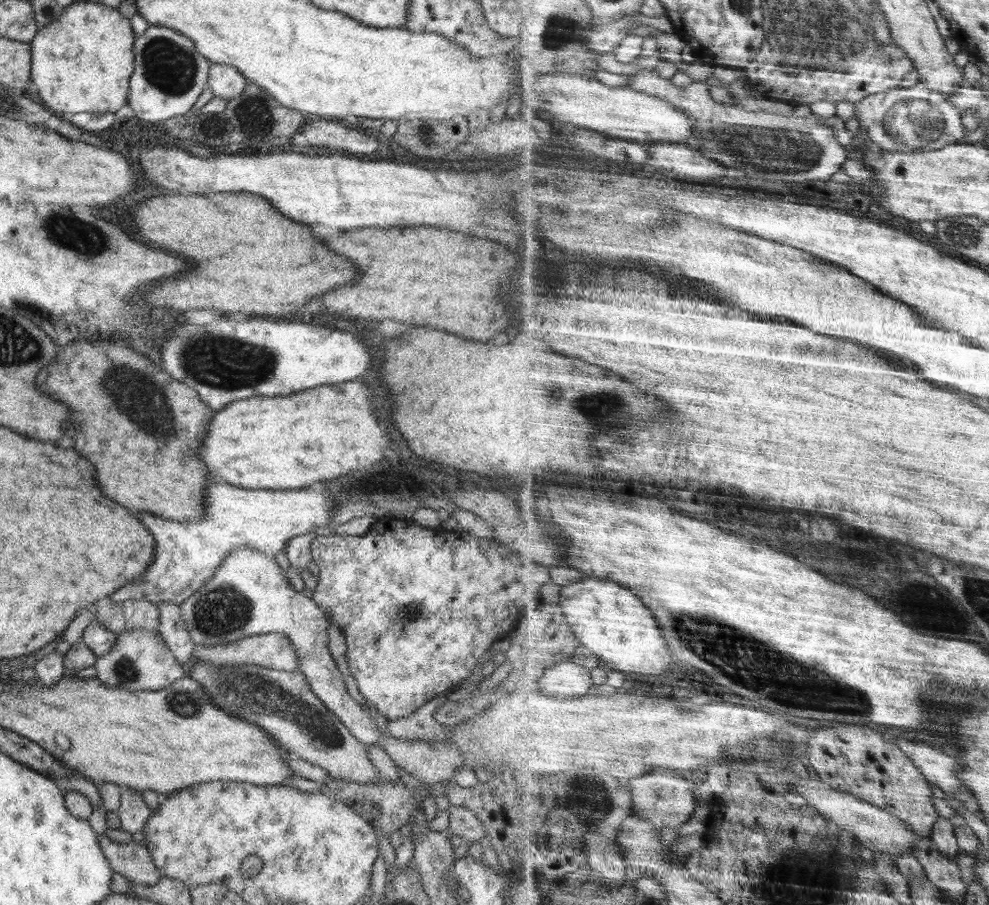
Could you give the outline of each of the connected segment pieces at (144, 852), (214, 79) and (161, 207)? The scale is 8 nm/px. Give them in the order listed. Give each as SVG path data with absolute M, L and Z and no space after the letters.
M105 834L98 835L98 841L102 847L102 853L106 855L106 861L115 874L126 876L130 881L146 886L155 885L162 878L146 846L136 844L134 841L118 844Z
M214 63L210 65L207 88L218 98L225 101L238 98L248 82L247 78L233 66Z
M166 192L148 198L146 204L140 202L134 206L132 220L138 228L144 243L150 242L182 254L190 258L194 266L182 272L178 278L162 280L154 286L144 302L152 306L166 306L178 310L200 310L200 308L216 308L222 312L244 312L244 314L286 314L294 308L302 308L314 296L320 296L334 286L342 286L352 282L358 272L356 266L330 252L318 238L310 234L310 230L302 224L292 222L284 214L280 216L271 202L256 194L208 193L207 195Z

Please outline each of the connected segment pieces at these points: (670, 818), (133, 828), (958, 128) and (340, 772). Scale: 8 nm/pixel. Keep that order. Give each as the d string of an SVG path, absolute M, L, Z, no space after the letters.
M654 769L650 774L644 774L641 778L631 779L630 783L635 813L640 818L652 821L658 830L664 826L674 827L686 824L699 806L689 777L682 776L672 769Z
M125 788L120 794L120 829L126 832L143 832L146 822L152 818L152 810L149 809L139 792Z
M926 83L898 87L866 97L858 103L836 103L836 116L843 122L858 116L860 124L869 128L872 140L889 151L935 151L950 144L963 142L969 132L962 122L962 113L945 94L932 90Z
M195 659L187 674L201 684L213 704L236 718L261 726L284 750L320 766L330 777L358 784L382 780L368 758L366 744L350 734L340 719L318 700L300 671L286 672L256 665L217 667Z

